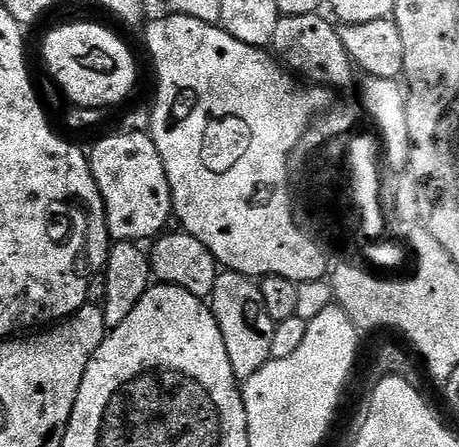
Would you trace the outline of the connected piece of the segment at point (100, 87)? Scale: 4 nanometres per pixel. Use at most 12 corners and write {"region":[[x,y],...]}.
{"region":[[93,21],[45,37],[66,102],[108,110],[137,81],[133,53]]}

